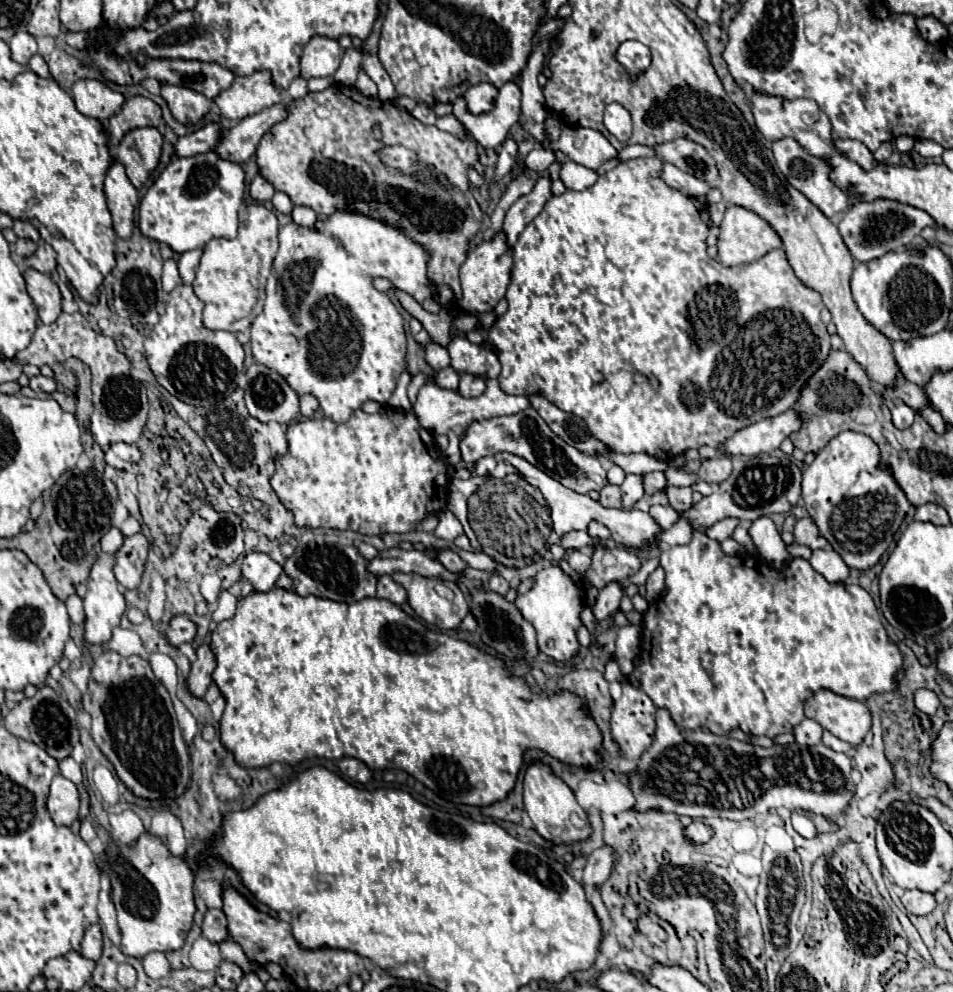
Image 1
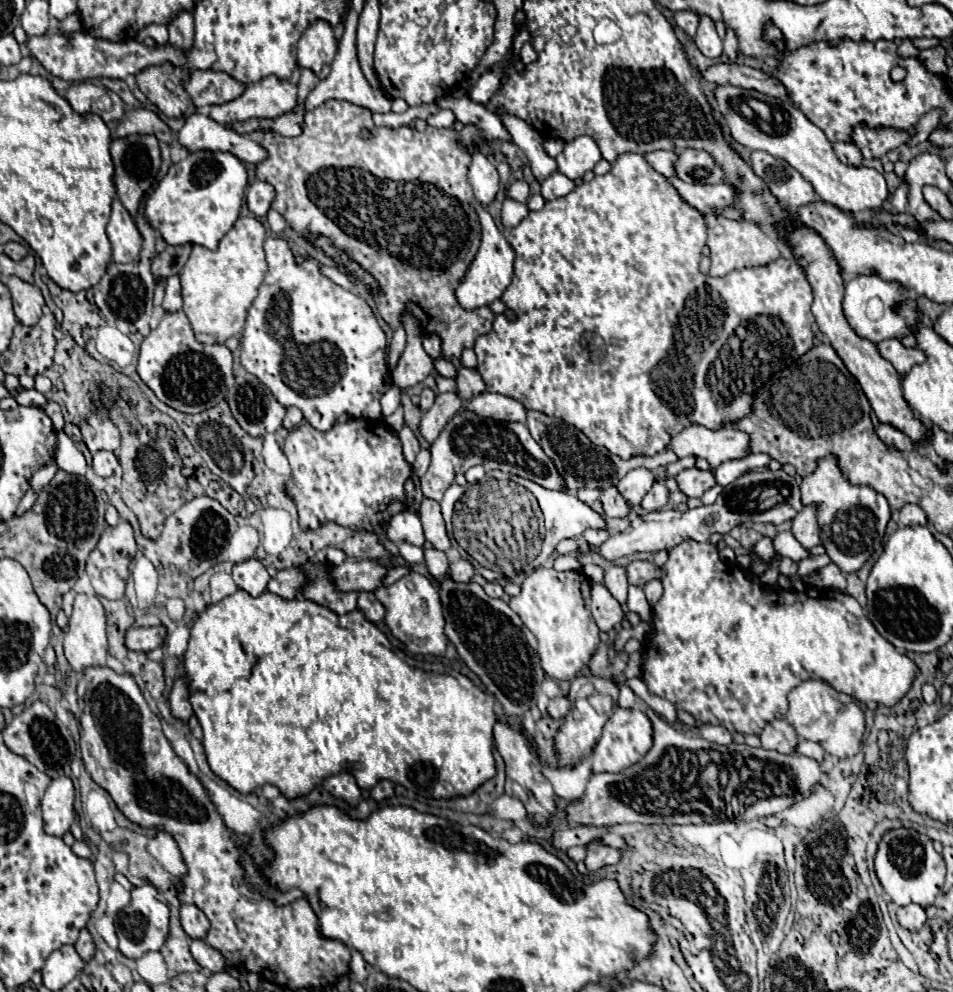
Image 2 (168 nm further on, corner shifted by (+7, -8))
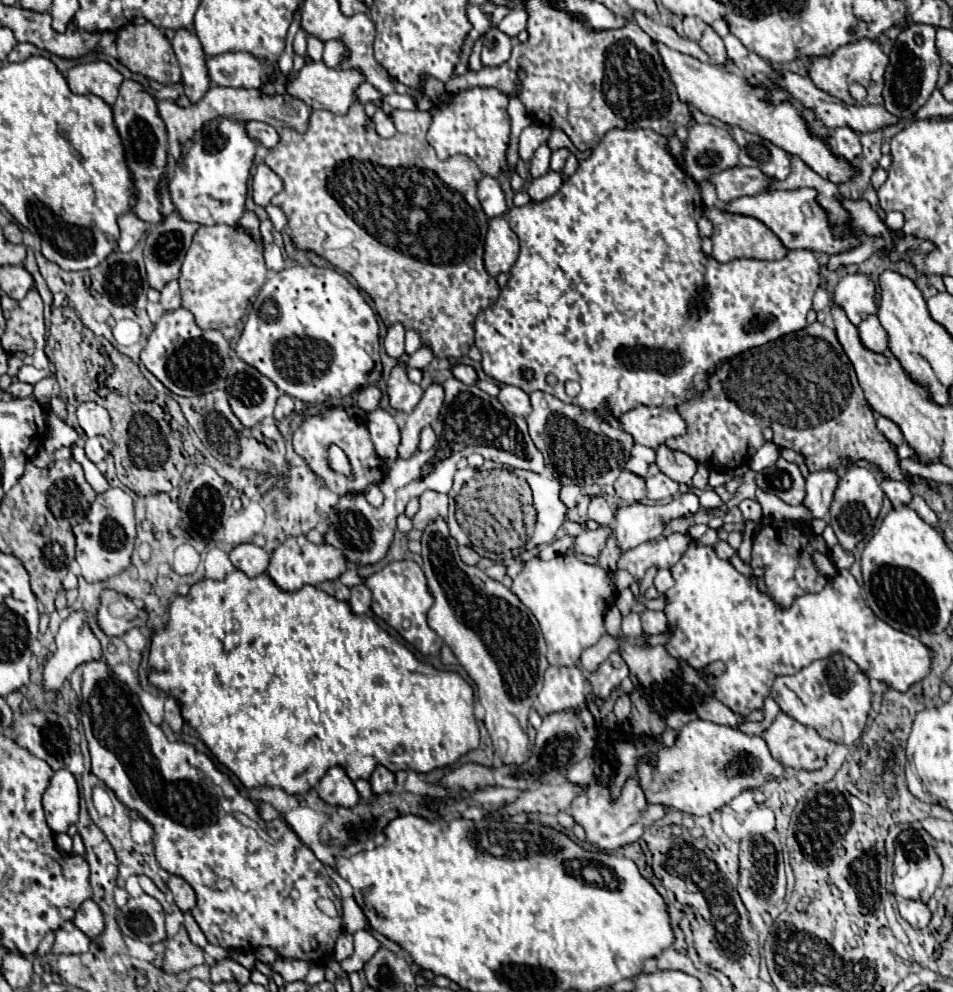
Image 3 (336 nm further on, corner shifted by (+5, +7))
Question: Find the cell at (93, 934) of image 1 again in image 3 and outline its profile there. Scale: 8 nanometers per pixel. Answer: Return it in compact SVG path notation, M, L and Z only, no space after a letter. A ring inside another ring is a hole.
M86 899L76 915L74 915L74 925L84 931L90 939L94 939L96 935L100 935L104 931L104 915L102 915L102 909L92 901L92 899Z

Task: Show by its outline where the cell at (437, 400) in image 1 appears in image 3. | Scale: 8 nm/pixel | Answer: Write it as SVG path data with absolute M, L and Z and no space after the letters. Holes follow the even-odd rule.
M502 385L500 387L500 395L498 395L498 401L508 409L512 411L514 415L518 417L528 417L530 415L530 399L528 395L518 389L518 387L512 387L512 385Z

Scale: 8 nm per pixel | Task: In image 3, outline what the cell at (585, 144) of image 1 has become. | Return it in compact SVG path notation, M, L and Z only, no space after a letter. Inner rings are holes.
M558 149L558 151L554 151L552 157L550 157L550 171L562 171L568 155L570 155L568 149Z

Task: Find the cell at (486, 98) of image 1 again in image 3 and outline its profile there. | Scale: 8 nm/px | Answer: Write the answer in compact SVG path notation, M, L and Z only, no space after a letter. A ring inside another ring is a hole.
M492 27L484 35L484 47L482 47L482 63L496 67L510 59L512 53L512 41L506 33L502 33L498 27Z

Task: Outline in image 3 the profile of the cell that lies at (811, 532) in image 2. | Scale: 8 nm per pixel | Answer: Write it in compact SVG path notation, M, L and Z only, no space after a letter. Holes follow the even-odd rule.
M836 469L810 473L810 477L806 479L804 505L812 511L812 517L820 517L820 519L828 517L828 509L834 499L838 481L840 481L840 475Z

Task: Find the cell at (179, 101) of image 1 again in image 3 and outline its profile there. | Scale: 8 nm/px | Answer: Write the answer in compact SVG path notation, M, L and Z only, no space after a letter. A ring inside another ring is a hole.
M146 21L144 25L126 25L116 31L116 47L118 47L118 59L122 65L126 65L132 73L140 73L148 79L154 79L158 83L178 83L180 81L180 69L178 59L174 55L174 49L166 35Z

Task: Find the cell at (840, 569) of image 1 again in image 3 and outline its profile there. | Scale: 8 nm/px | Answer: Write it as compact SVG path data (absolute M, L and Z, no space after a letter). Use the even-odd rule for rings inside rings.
M834 545L834 547L830 549L830 561L832 561L838 569L850 569L850 565L854 563L854 557L852 557L852 553L844 551L840 545Z

